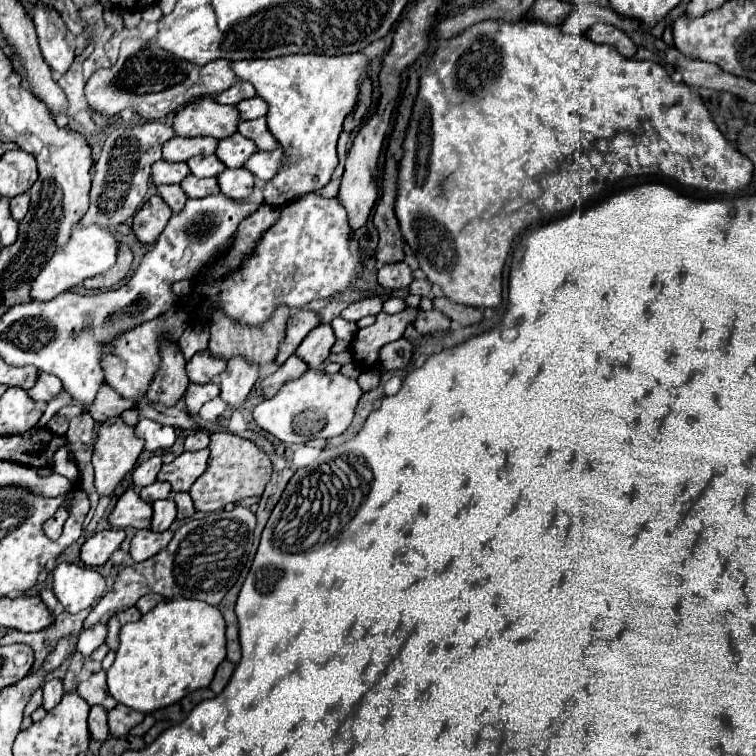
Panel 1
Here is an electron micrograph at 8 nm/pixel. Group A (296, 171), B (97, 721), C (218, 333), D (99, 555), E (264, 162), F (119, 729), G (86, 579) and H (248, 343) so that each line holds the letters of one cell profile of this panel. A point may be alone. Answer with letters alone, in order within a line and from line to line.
A
B
C H
D
E
F
G

